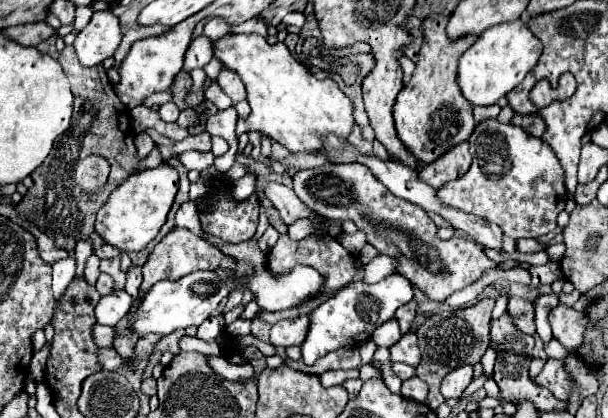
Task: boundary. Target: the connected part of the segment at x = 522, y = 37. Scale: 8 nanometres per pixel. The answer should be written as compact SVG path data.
M523 18L499 26L491 26L461 56L457 84L463 96L473 106L497 104L497 100L509 94L525 78L525 74L537 64L541 50L543 44L537 40L535 34L529 32L529 24Z

